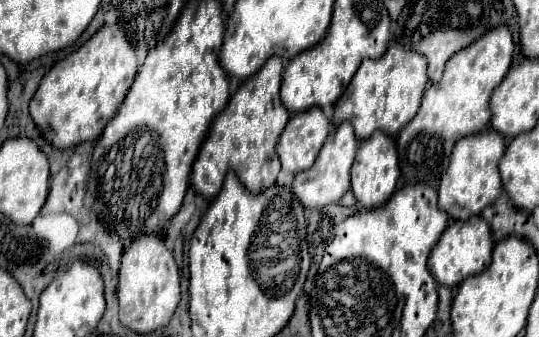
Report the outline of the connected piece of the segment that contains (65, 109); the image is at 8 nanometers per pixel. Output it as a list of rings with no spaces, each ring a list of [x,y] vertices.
[[[117,23],[103,25],[87,43],[57,61],[41,79],[37,93],[29,103],[31,119],[57,149],[95,141],[123,103],[137,69],[135,51],[121,27]]]

